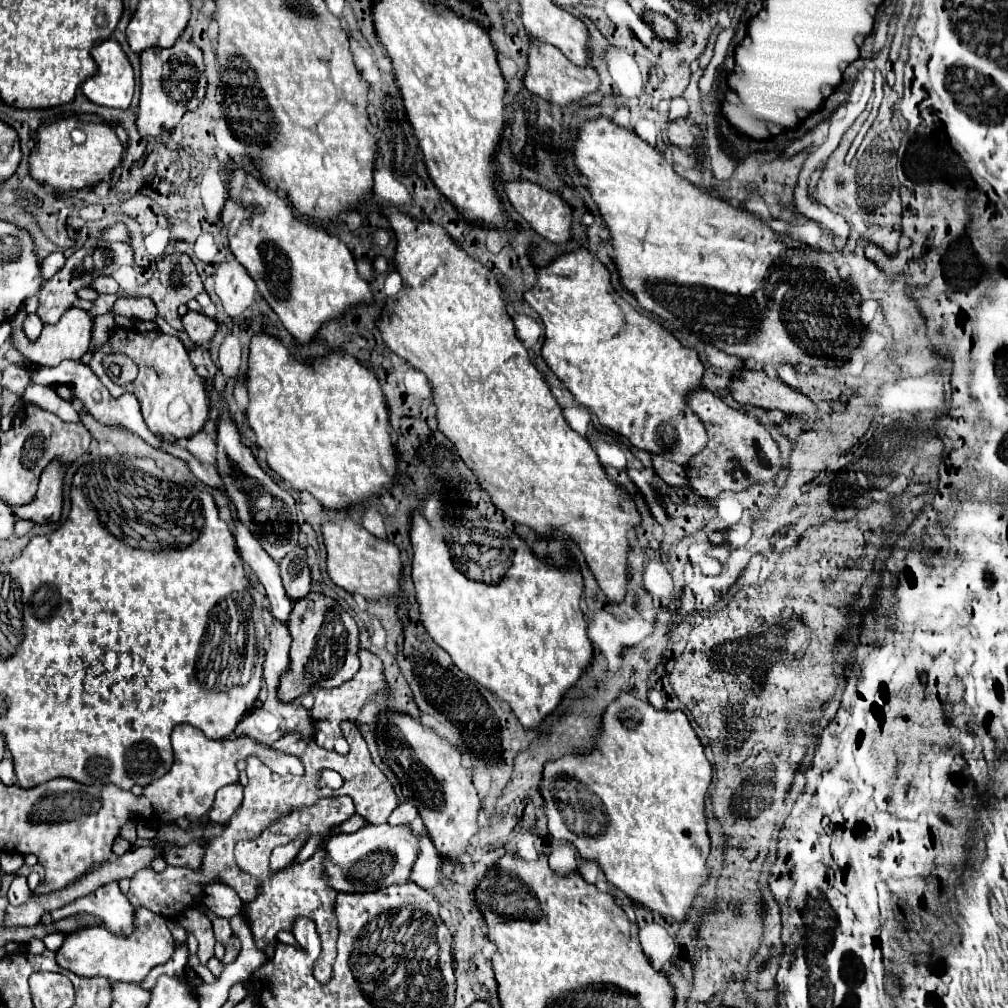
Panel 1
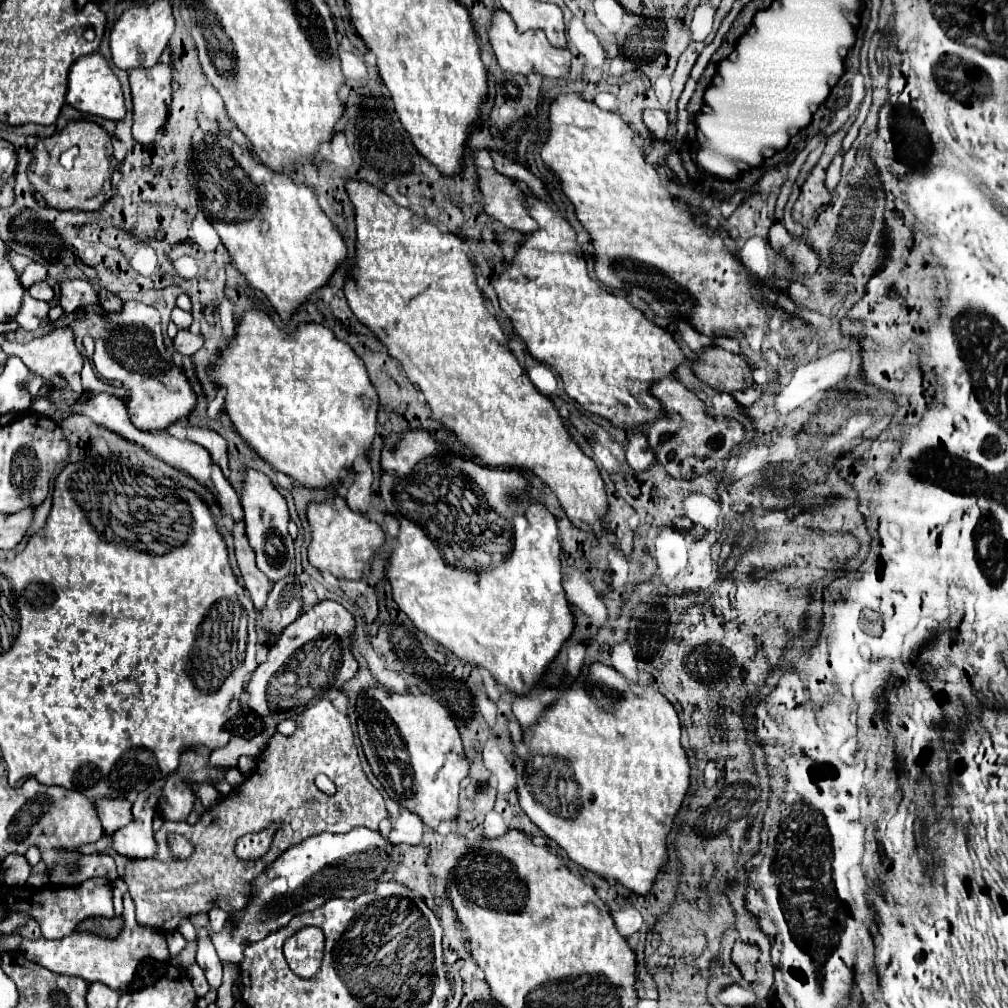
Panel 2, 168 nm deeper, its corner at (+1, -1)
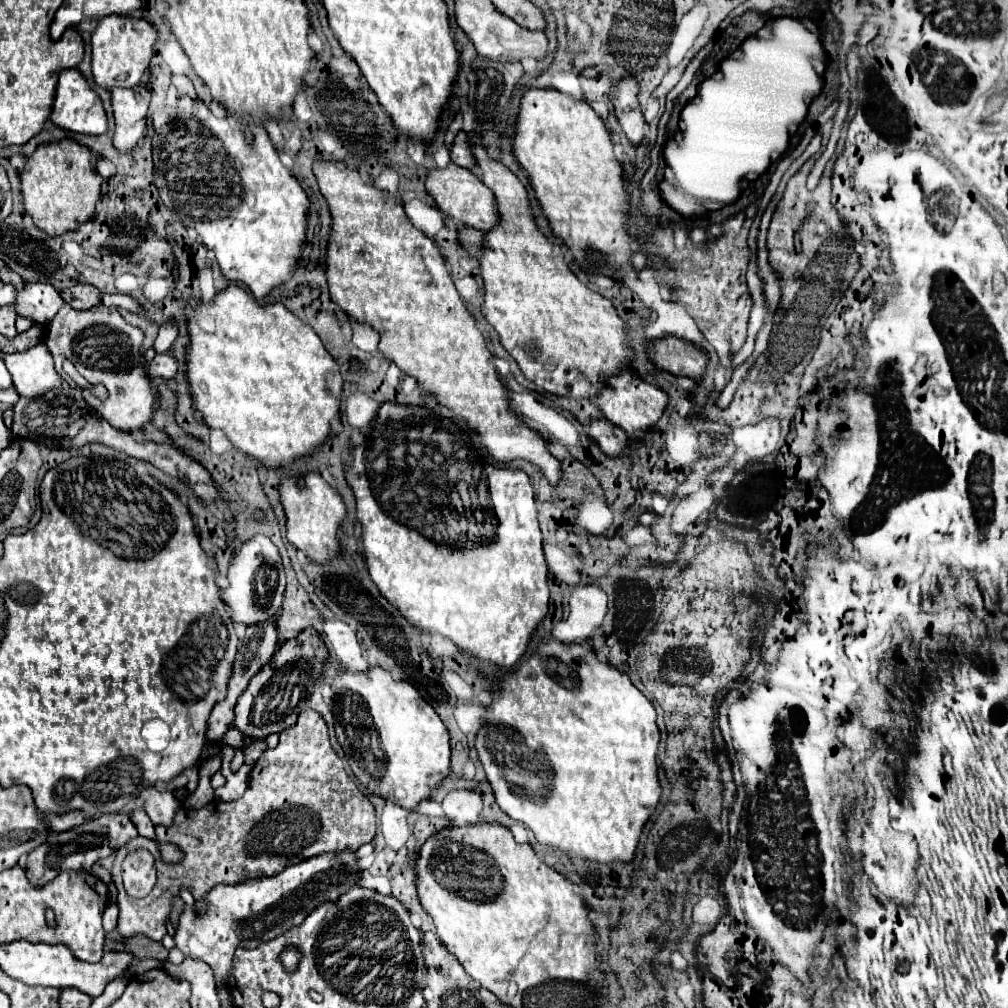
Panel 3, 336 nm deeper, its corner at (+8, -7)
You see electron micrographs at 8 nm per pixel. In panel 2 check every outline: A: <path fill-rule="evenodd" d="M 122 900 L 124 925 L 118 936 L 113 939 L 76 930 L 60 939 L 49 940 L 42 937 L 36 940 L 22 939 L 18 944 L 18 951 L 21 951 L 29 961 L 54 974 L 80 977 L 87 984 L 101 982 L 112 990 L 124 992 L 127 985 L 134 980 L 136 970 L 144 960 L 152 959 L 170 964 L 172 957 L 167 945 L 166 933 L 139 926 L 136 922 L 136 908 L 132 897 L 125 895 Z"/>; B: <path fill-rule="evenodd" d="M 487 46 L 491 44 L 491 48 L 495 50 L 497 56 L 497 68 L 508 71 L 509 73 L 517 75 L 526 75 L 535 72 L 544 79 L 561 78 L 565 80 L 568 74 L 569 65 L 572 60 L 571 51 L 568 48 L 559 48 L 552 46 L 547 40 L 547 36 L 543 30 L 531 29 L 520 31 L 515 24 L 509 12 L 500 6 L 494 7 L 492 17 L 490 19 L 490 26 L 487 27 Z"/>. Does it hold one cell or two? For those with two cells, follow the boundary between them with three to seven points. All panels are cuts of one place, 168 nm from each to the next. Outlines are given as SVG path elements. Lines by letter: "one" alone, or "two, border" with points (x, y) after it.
A: one
B: one

